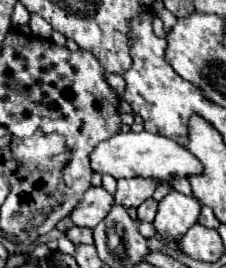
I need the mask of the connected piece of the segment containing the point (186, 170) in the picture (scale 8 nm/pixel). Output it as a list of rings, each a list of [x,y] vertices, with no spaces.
[[[120,132],[112,138],[100,142],[90,156],[90,166],[98,174],[110,174],[116,180],[118,178],[132,178],[132,176],[144,176],[144,178],[156,178],[158,182],[168,182],[174,174],[176,176],[190,176],[202,172],[202,164],[194,154],[190,154],[182,144],[178,144],[172,138],[152,134],[152,132]]]

